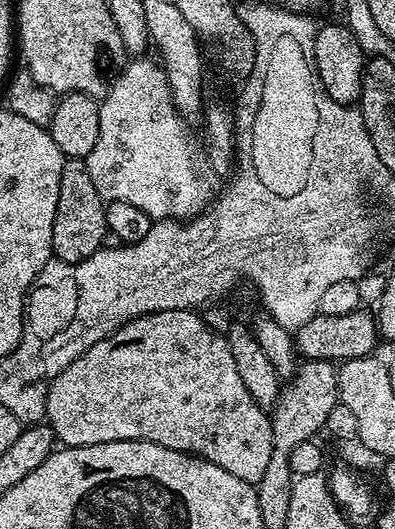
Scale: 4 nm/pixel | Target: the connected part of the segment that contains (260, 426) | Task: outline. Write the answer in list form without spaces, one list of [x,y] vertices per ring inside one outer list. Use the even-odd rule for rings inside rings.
[[[166,309],[156,313],[146,313],[140,317],[134,317],[132,321],[126,321],[119,329],[114,329],[107,337],[102,337],[93,347],[89,347],[69,367],[65,367],[47,386],[47,411],[46,424],[50,425],[64,446],[72,445],[96,445],[97,443],[113,443],[114,441],[151,441],[166,449],[172,449],[178,453],[190,453],[192,457],[201,457],[204,461],[213,463],[217,467],[225,467],[237,479],[258,482],[259,476],[269,467],[269,459],[273,455],[273,431],[268,410],[257,407],[253,395],[245,389],[245,383],[241,383],[241,374],[237,371],[237,363],[233,363],[233,351],[229,351],[229,343],[226,336],[215,328],[212,328],[206,320],[199,318],[198,312],[191,309]]]

